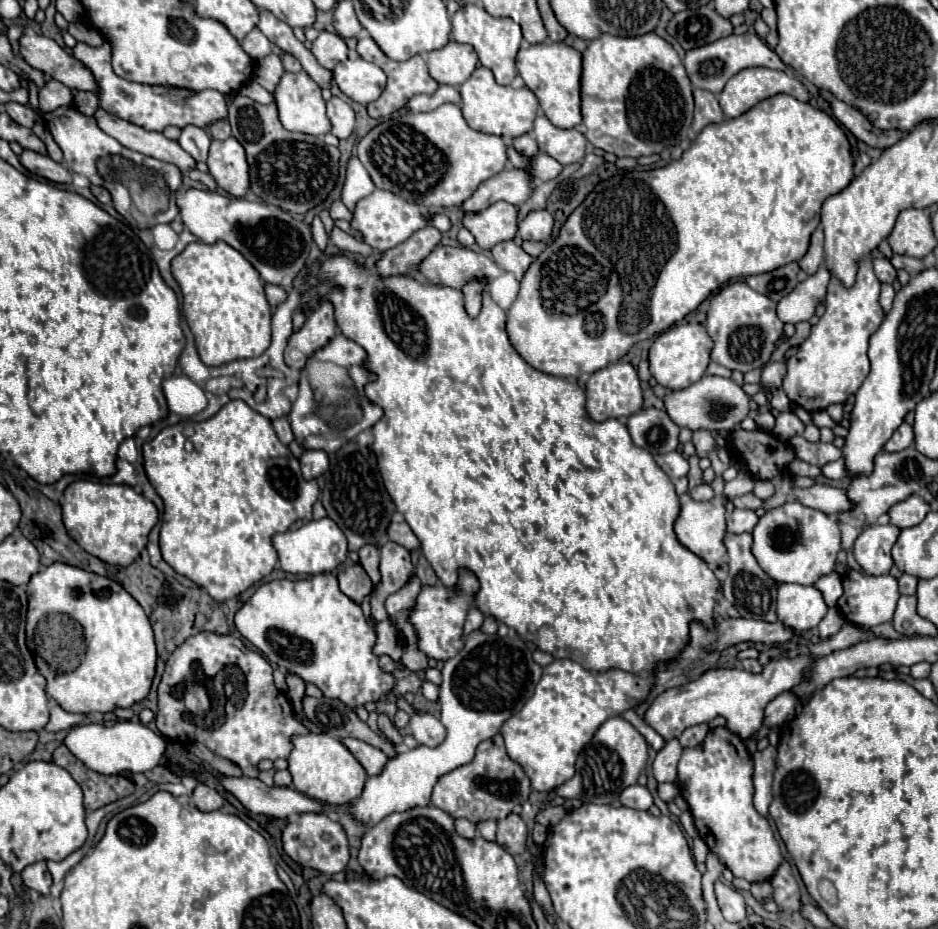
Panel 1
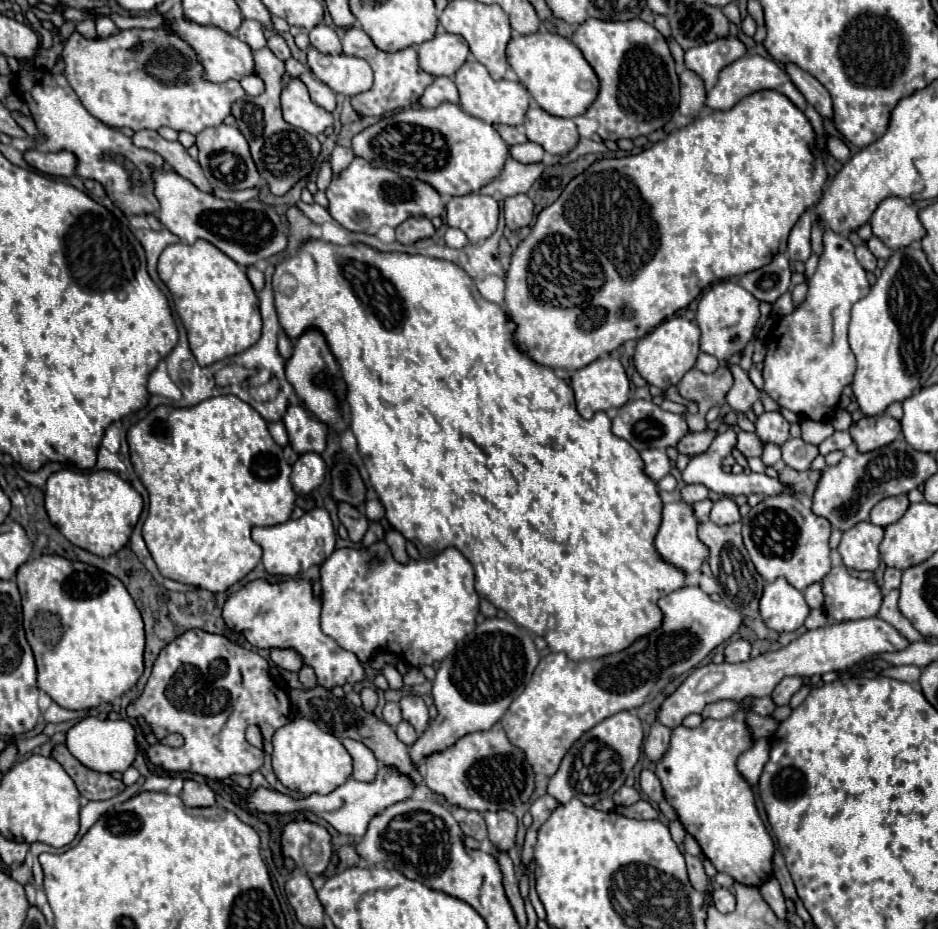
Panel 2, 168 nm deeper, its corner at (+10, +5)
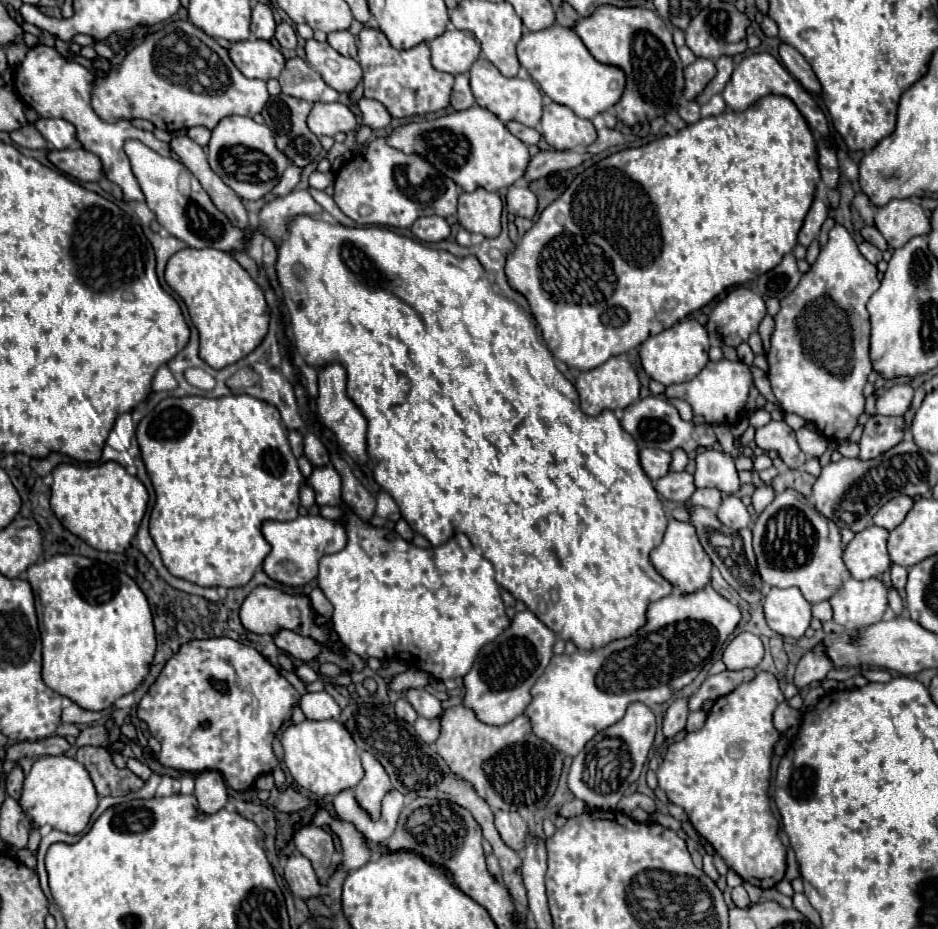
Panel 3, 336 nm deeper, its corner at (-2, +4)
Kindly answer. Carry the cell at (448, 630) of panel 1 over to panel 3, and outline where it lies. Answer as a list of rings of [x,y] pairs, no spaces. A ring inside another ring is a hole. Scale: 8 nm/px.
[[[332,466],[314,468],[308,482],[316,490],[318,506],[328,504],[342,508],[342,518],[336,522],[342,524],[348,534],[348,544],[340,552],[320,558],[318,574],[318,586],[334,606],[332,628],[336,630],[340,642],[364,660],[400,660],[408,668],[428,672],[436,680],[456,680],[466,676],[478,652],[510,626],[498,584],[492,580],[492,564],[460,532],[440,546],[418,548],[398,534],[388,534],[378,526],[370,526],[368,520],[356,516],[342,502],[342,480]]]

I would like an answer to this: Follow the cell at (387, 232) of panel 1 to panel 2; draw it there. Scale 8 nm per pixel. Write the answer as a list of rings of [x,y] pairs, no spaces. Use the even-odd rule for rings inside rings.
[[[356,157],[348,169],[340,175],[332,177],[332,183],[326,191],[330,201],[330,215],[348,231],[360,231],[368,235],[376,235],[382,225],[398,227],[408,217],[438,217],[444,213],[442,197],[428,183],[420,183],[418,179],[400,179],[392,175],[392,171],[376,169],[368,161]]]

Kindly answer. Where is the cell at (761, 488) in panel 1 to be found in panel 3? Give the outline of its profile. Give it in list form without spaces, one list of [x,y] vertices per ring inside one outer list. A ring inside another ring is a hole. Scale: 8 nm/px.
[[[712,448],[696,456],[694,482],[696,488],[718,488],[724,494],[734,494],[740,490],[740,480],[732,456]]]

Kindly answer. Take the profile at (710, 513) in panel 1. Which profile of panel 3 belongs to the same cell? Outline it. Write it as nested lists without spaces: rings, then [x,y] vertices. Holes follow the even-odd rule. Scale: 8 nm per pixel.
[[[670,520],[664,540],[650,552],[650,562],[682,594],[692,594],[696,590],[702,590],[710,582],[712,562],[704,552],[704,548],[700,546],[700,542],[696,540],[696,530],[692,528],[690,522]]]

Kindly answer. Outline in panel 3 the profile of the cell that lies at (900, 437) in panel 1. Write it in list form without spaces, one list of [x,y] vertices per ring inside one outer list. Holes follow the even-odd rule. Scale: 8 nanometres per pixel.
[[[872,416],[860,438],[860,460],[872,460],[904,440],[904,420],[900,416]]]

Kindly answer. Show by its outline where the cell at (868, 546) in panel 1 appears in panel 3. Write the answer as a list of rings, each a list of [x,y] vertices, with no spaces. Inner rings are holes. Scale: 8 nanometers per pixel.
[[[868,526],[850,540],[850,544],[844,550],[844,564],[848,566],[852,578],[878,578],[890,568],[886,540],[888,530],[880,526]]]

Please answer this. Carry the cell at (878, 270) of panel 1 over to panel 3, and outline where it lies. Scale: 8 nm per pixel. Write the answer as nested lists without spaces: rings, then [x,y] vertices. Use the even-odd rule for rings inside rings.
[[[862,242],[860,244],[860,252],[866,260],[870,260],[872,264],[878,264],[882,260],[882,252],[874,246],[874,244],[868,244],[868,242]]]

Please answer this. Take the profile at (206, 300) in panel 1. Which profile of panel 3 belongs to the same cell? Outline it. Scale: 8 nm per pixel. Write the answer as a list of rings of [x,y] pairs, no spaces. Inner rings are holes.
[[[184,248],[168,260],[164,278],[184,300],[200,332],[200,358],[212,368],[222,370],[242,360],[264,340],[270,322],[264,292],[230,254],[214,248]]]

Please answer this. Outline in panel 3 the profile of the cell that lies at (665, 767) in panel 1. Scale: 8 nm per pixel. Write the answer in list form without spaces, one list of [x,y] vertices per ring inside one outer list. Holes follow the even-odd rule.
[[[678,698],[670,704],[670,708],[664,714],[664,736],[672,738],[674,734],[678,734],[680,730],[684,730],[686,726],[686,718],[688,718],[690,710],[688,710],[688,698]]]

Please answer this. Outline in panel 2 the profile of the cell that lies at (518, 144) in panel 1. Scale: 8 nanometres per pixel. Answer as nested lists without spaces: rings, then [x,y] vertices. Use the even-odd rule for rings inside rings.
[[[496,125],[496,131],[500,133],[500,137],[508,143],[508,145],[516,145],[516,143],[526,143],[526,135],[518,129],[518,127],[510,127],[510,125]]]

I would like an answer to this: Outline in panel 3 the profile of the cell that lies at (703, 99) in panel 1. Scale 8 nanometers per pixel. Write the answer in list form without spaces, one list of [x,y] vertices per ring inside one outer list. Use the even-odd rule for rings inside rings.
[[[696,58],[696,62],[684,68],[684,80],[686,80],[684,96],[688,100],[694,100],[714,76],[716,76],[714,62],[708,58]]]

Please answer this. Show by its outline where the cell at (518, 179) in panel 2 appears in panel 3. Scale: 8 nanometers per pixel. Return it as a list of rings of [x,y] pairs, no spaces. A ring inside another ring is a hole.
[[[548,150],[548,152],[538,152],[526,170],[526,180],[536,180],[536,178],[544,178],[552,172],[558,170],[570,170],[580,166],[584,160],[588,160],[592,154],[588,152],[578,152],[578,150]]]

